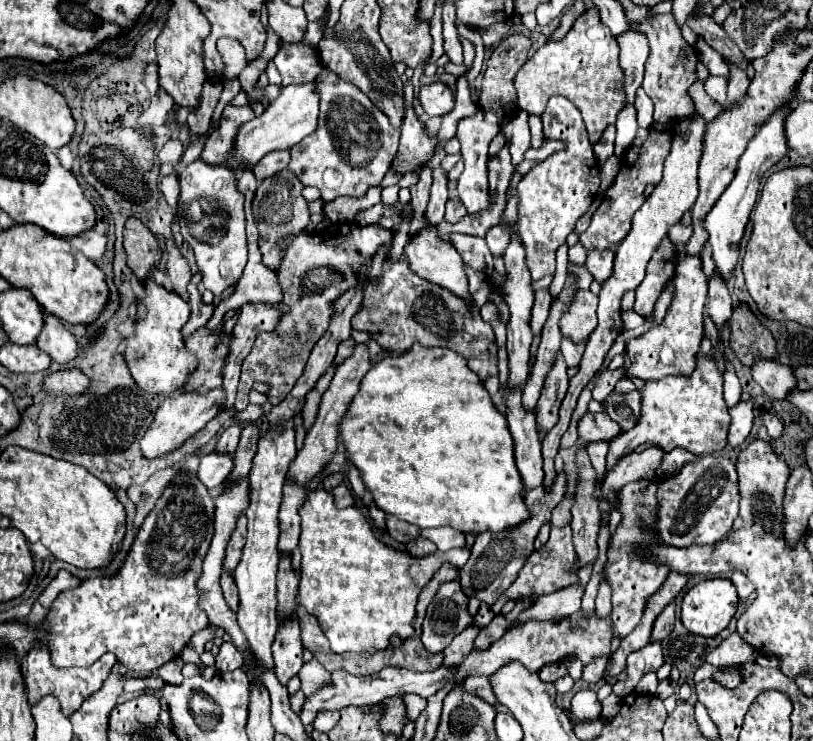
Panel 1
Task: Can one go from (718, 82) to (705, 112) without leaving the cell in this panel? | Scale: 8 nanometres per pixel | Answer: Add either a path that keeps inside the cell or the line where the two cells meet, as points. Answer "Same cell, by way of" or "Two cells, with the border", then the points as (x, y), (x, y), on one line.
Two cells, with the border (704, 83), (705, 90), (714, 98), (714, 101), (717, 101), (721, 104), (727, 104)

